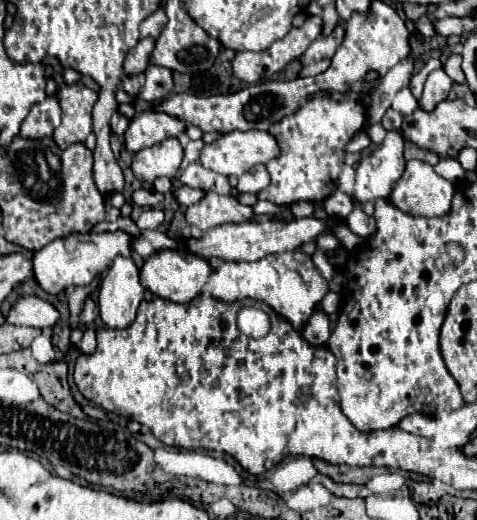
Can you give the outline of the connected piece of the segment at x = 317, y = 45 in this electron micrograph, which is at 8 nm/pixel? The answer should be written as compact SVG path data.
M339 23L337 29L329 37L317 37L309 45L309 49L305 51L301 63L309 65L309 63L315 63L315 61L321 61L321 59L329 59L337 51L341 41L343 41L343 29L341 29L341 23Z

